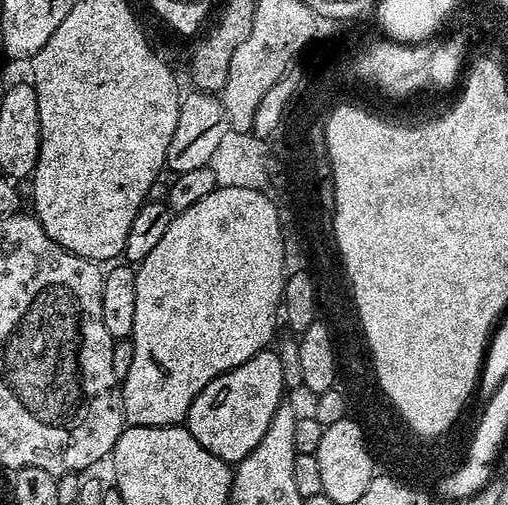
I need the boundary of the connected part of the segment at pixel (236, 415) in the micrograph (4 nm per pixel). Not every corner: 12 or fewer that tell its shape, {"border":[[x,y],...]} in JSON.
{"border":[[261,351],[193,398],[185,427],[234,466],[261,442],[285,392]]}

